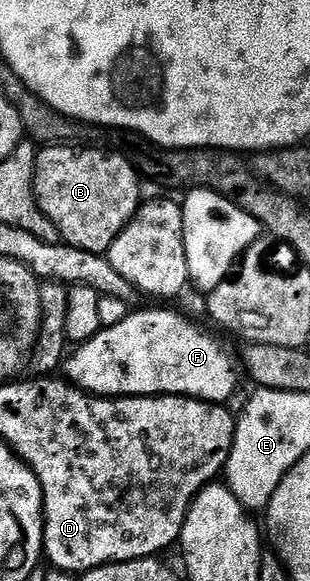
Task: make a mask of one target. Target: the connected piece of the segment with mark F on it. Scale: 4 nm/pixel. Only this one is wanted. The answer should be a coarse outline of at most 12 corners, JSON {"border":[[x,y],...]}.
{"border":[[140,310],[68,362],[102,398],[228,404],[242,366],[172,310]]}

